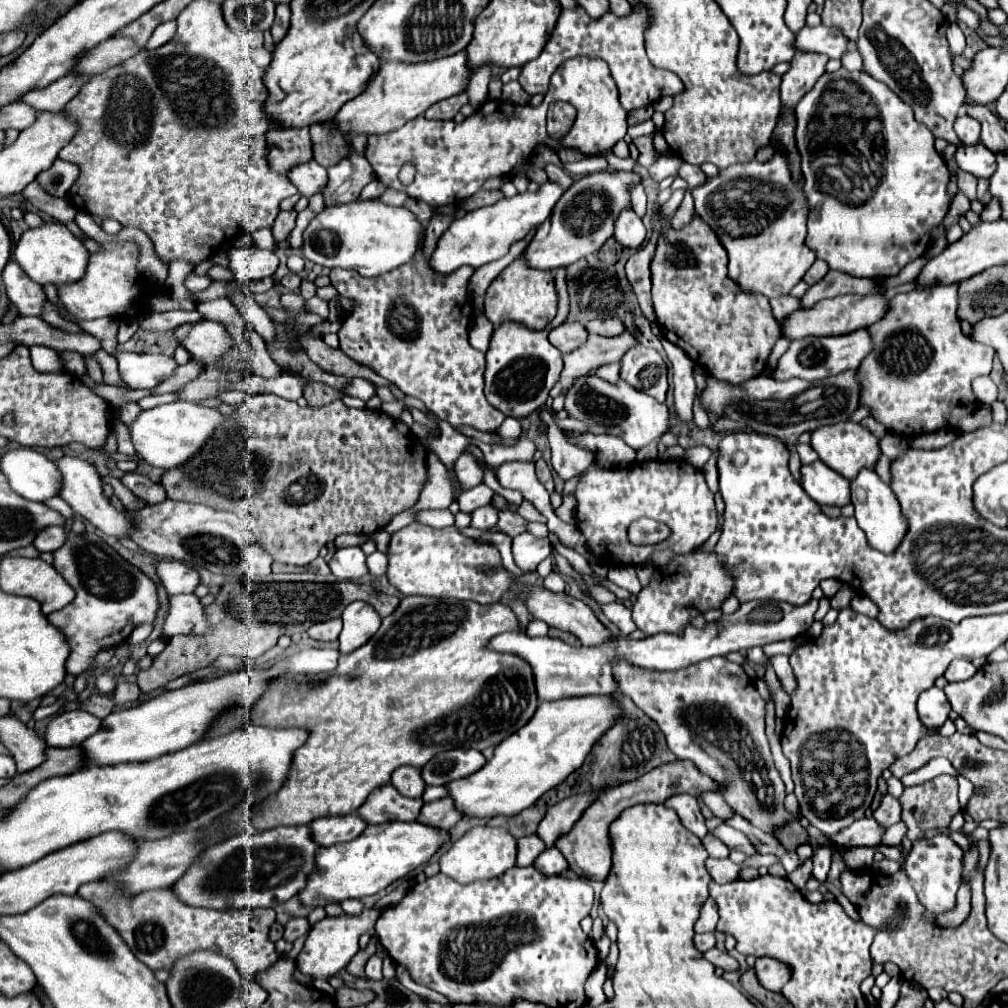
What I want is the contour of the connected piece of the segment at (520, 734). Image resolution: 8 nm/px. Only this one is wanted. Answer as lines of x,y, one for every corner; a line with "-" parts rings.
604,695
566,697
540,703
530,723
496,745
494,757
480,771
444,785
448,797
454,801
456,811
464,817
490,819
496,815
516,815
578,769
594,741
614,723
618,715
616,703

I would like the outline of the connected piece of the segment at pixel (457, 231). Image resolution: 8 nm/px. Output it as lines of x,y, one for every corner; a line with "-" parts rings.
548,181
538,189
538,193
530,193
530,191
518,193
512,199
500,199
494,205
468,211
462,219
454,219
438,239
436,251
430,257
430,269
440,275
450,275
462,265
478,269
484,263
504,257
514,241
522,239
532,227
544,223
544,219
550,215
552,207
558,203
562,193
564,191
560,185

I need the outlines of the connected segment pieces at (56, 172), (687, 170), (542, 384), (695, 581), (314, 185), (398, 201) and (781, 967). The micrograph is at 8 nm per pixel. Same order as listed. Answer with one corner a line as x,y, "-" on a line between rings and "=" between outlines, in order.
56,159
54,165
46,171
42,171
36,181
54,197
66,197
72,183
78,179
80,167
76,163
68,163
62,159
=
684,163
682,167
680,167
680,171
678,171
678,175
694,189
694,187
700,187
700,185
704,185
706,183
706,179
708,179
708,175
700,169
700,167
696,167
696,165
690,165
690,163
=
502,323
494,329
490,349
486,351
484,371
484,393
492,407
502,411
506,417
524,419
536,409
544,407
550,389
560,379
564,355
548,343
546,331
530,331
516,323
=
702,545
696,547
694,553
674,555
670,563
660,567
662,575
652,575
650,583
636,595
632,605
632,619
636,627
646,635
656,635
660,631
682,635
692,617
720,609
722,603
734,595
734,575
726,567
726,557
716,551
706,551
=
312,159
308,163
302,163
302,165
294,167
288,173
288,179
296,185
300,195
312,197
312,195
320,193
322,187
326,187
326,183
328,183
328,171
322,165
314,163
314,159
=
386,189
384,193
382,193
382,197
380,197
380,201
384,201
384,203
390,203
390,205
404,205
406,201
408,201
408,195
406,195
406,191
396,191
396,189
=
758,957
754,969
756,969
758,981
768,991
780,991
792,977
790,967
784,961
778,961
774,957

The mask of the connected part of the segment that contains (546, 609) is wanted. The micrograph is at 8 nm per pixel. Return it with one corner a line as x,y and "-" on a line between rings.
530,587
530,593
526,597
526,603
528,603
528,611
536,617
536,619
542,619
546,621
550,627
558,627
562,631
568,631
568,633
574,633
582,645
586,647
598,647
606,641
614,641
616,637
598,621
598,617
594,615
594,611
584,603
584,601
578,601
574,597
568,597
564,593
550,593
548,589
544,587

